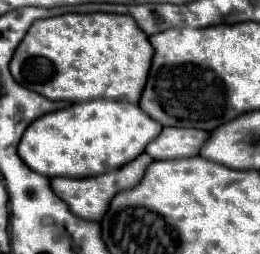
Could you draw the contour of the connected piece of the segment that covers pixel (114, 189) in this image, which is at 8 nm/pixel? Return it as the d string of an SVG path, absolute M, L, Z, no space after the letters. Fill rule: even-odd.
M144 152L136 160L128 162L126 166L122 166L118 170L112 170L108 174L100 174L100 176L92 176L92 178L52 178L50 182L52 182L54 194L68 204L72 214L76 214L84 220L102 222L102 218L106 216L106 210L110 208L110 198L114 198L114 194L118 194L122 190L134 188L142 180L142 174L150 166L150 162L152 162L152 158Z

